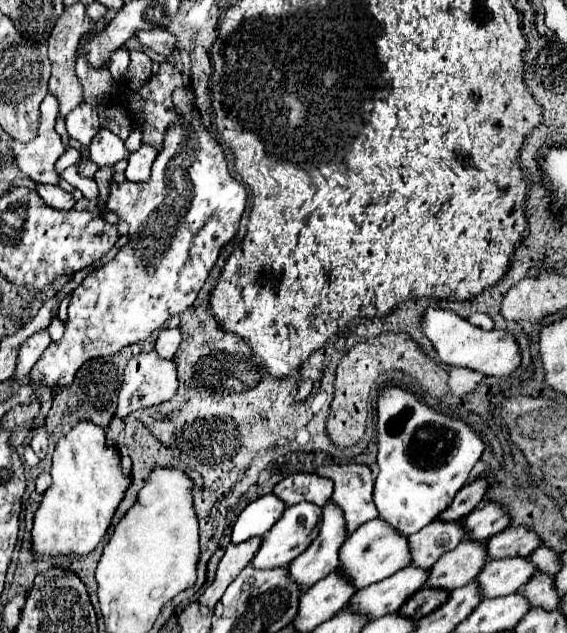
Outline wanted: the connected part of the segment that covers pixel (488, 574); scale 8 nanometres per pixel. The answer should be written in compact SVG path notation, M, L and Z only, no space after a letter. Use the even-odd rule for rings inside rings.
M517 556L517 558L489 560L475 580L481 586L483 598L495 598L517 592L521 586L525 586L525 580L529 580L535 572L537 566L529 558Z

